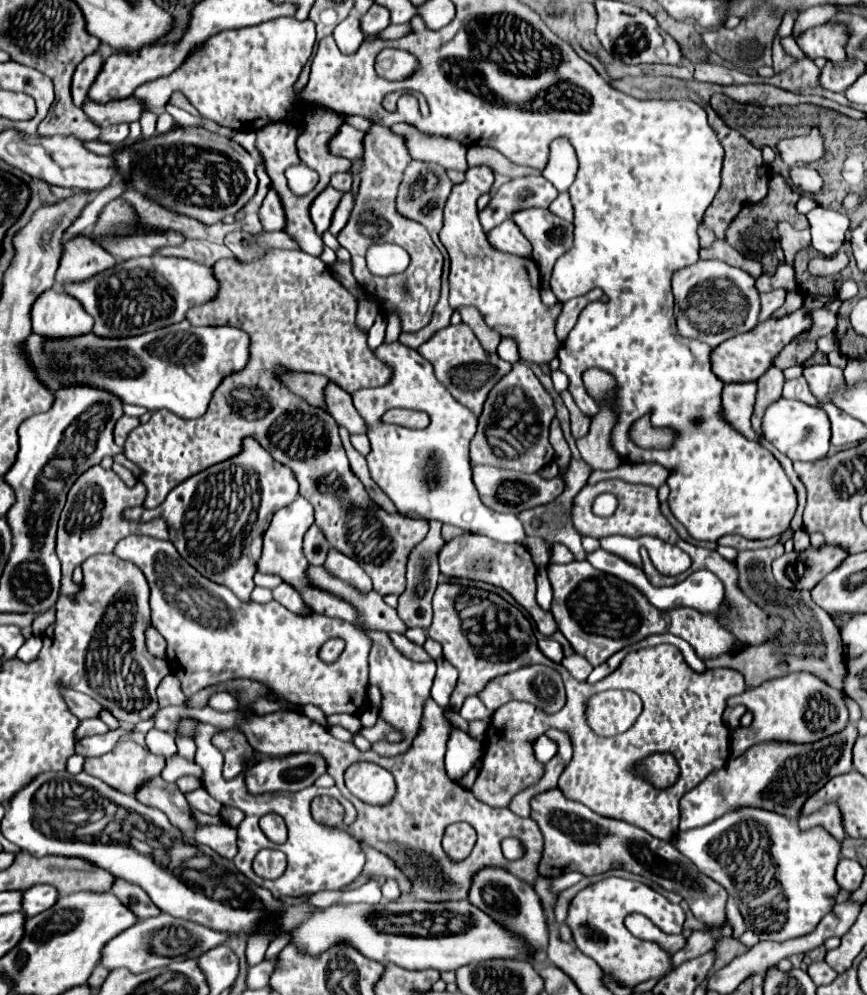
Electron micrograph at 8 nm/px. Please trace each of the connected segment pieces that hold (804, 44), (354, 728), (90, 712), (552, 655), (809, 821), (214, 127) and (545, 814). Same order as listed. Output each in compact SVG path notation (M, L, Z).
M826 23L800 33L796 43L810 59L824 57L828 61L844 61L848 39L850 31L844 23Z
M341 713L328 716L327 720L331 726L332 725L343 726L344 728L348 729L351 733L354 733L354 735L357 735L360 732L362 724L359 718L353 717L358 716Z
M60 687L62 691L62 697L68 705L68 709L78 717L78 719L86 719L86 717L96 717L102 709L102 705L98 701L94 701L92 697L84 695L84 693L78 693L70 687Z
M544 637L544 639L540 639L538 641L538 647L540 647L540 651L548 657L548 659L552 659L552 661L556 661L556 663L560 663L562 661L562 647L560 647L560 643L558 641L554 641L552 637Z
M828 803L824 805L820 811L814 811L812 815L804 815L800 817L798 825L802 829L810 829L816 825L826 827L838 841L844 839L844 825L842 825L842 815L840 815L840 807L836 807L836 803Z
M167 104L165 109L168 113L171 113L171 116L174 118L174 122L179 124L182 127L187 126L201 126L205 129L208 129L211 132L217 133L219 135L225 135L226 138L232 139L233 136L237 133L233 129L228 127L222 127L209 119L202 118L201 116L193 116L188 112L181 110L177 107L174 107L171 104Z
M546 791L536 795L532 801L530 817L540 825L544 833L544 853L538 865L542 877L556 877L568 871L578 871L582 875L596 875L610 869L626 869L636 875L644 875L658 883L666 891L682 895L696 919L706 927L720 927L726 919L726 889L700 873L696 865L690 863L672 843L660 841L648 835L644 829L624 823L620 819L610 819L596 815L588 807L576 801L568 801L562 791Z

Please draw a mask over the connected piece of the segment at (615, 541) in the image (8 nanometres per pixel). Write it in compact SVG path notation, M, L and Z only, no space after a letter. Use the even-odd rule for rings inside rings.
M614 535L606 537L606 539L600 540L600 546L604 551L608 553L614 553L614 555L620 555L624 561L632 563L634 567L642 567L642 559L640 559L640 539L632 539L632 537L620 537L620 535Z

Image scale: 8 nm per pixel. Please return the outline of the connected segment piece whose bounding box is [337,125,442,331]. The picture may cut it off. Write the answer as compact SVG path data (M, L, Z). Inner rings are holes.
M374 125L366 133L366 159L362 165L362 183L360 193L356 197L356 205L352 211L350 223L338 234L341 246L346 247L351 255L353 275L358 279L360 287L368 293L370 283L370 297L376 299L382 311L396 311L400 315L402 331L418 331L428 325L432 317L432 309L440 295L440 275L442 275L442 253L434 245L432 237L420 223L404 219L396 213L396 191L402 181L402 173L410 163L410 155L404 147L404 141L394 135L390 129ZM374 243L394 243L400 245L410 255L410 265L406 271L390 277L376 277L368 271L364 253Z

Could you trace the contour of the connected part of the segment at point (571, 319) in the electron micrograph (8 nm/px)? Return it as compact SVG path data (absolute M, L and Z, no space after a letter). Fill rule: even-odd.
M592 289L590 293L582 295L582 297L576 297L576 299L570 299L564 303L564 309L556 321L556 335L560 339L560 343L564 343L564 339L568 337L568 333L572 331L572 327L576 325L578 321L578 315L582 313L582 309L590 303L590 301L598 301L602 297L602 291L600 289Z

